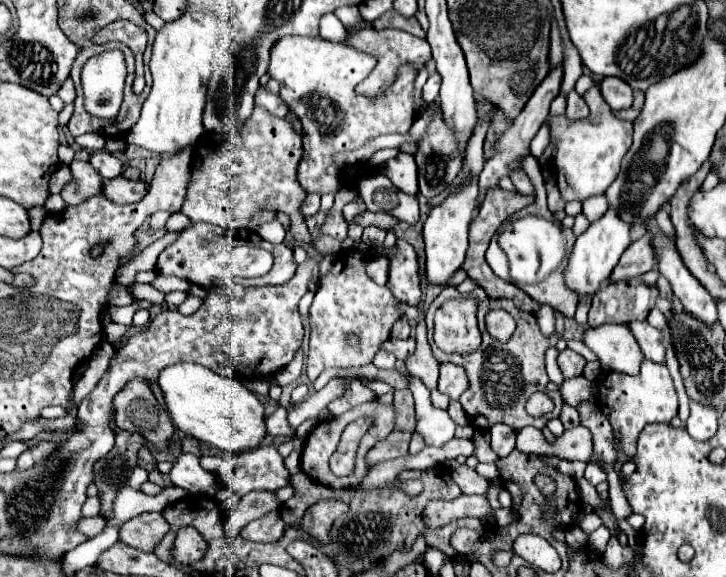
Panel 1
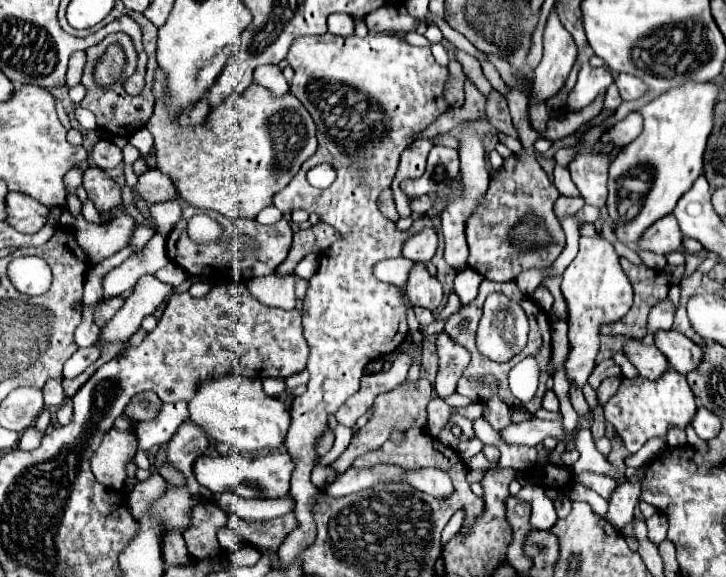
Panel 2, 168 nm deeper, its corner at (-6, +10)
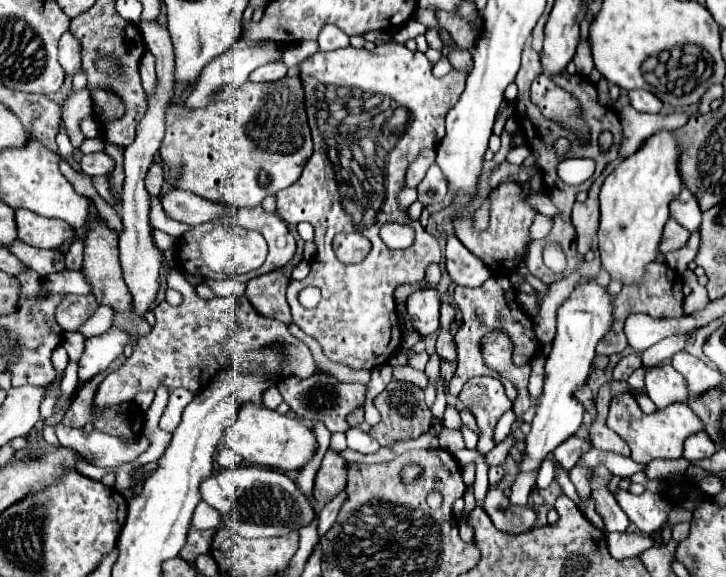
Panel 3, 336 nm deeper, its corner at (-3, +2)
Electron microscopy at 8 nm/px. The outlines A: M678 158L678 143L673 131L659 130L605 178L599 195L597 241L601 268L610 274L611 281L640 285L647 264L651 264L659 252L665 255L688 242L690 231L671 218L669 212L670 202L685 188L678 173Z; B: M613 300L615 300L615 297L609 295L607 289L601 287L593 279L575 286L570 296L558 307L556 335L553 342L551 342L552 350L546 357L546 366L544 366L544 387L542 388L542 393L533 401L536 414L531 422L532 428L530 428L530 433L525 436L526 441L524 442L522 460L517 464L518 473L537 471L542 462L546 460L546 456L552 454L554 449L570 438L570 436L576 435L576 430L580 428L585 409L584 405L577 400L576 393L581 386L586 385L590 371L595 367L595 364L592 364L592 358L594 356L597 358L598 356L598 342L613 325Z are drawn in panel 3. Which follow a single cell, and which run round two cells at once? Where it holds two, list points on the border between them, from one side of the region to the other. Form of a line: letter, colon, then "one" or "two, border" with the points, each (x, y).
A: two, border (670, 217), (662, 228), (662, 235), (658, 246), (661, 251)
B: one

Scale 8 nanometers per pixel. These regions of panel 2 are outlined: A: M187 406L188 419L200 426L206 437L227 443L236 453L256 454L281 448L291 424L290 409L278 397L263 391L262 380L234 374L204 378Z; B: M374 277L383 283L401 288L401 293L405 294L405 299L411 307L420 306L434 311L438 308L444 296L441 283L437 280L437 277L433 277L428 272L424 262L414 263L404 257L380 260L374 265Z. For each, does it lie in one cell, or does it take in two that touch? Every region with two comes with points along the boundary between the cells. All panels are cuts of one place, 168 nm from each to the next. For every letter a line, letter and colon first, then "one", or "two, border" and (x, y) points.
A: one
B: two, border (414, 263), (406, 276), (405, 293)

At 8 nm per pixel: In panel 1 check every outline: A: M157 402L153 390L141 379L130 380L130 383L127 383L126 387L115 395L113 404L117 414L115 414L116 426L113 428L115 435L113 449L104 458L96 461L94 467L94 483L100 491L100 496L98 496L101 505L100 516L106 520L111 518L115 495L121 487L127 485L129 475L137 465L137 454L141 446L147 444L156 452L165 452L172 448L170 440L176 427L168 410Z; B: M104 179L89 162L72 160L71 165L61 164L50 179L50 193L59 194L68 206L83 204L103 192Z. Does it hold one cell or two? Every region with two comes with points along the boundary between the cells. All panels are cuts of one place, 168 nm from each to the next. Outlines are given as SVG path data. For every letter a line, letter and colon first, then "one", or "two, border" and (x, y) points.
A: two, border (115, 426), (137, 431), (147, 443)
B: two, border (70, 165), (71, 180), (60, 193)

